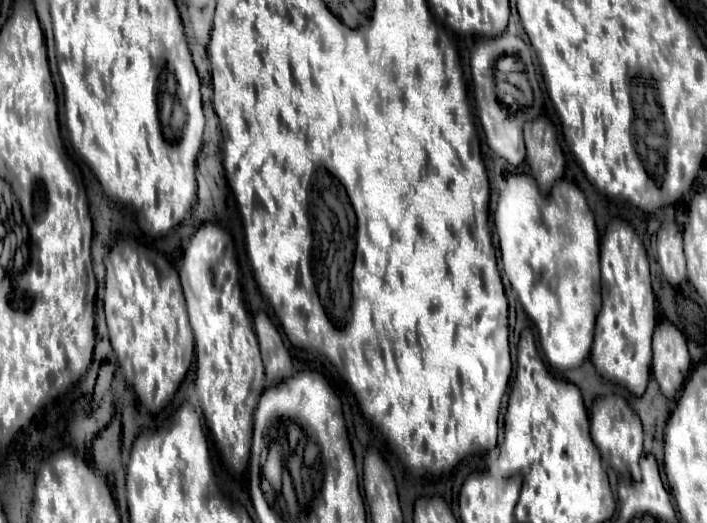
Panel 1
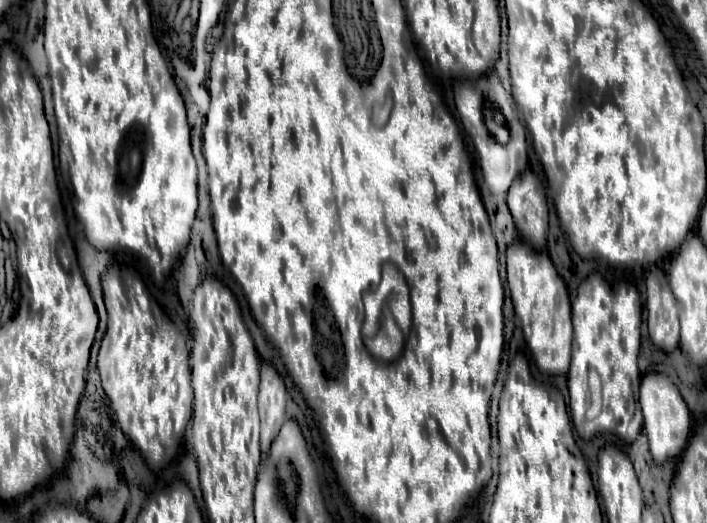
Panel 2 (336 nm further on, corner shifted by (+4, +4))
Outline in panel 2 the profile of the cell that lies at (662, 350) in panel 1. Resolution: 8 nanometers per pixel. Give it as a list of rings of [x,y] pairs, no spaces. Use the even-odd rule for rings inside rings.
[[[657,372],[645,374],[641,380],[639,402],[641,402],[643,418],[645,418],[643,430],[647,432],[649,448],[651,448],[655,462],[663,464],[667,458],[675,458],[677,454],[681,454],[681,450],[687,444],[689,430],[691,430],[691,412],[683,400],[681,392],[673,384],[673,380],[667,374],[657,374]]]

